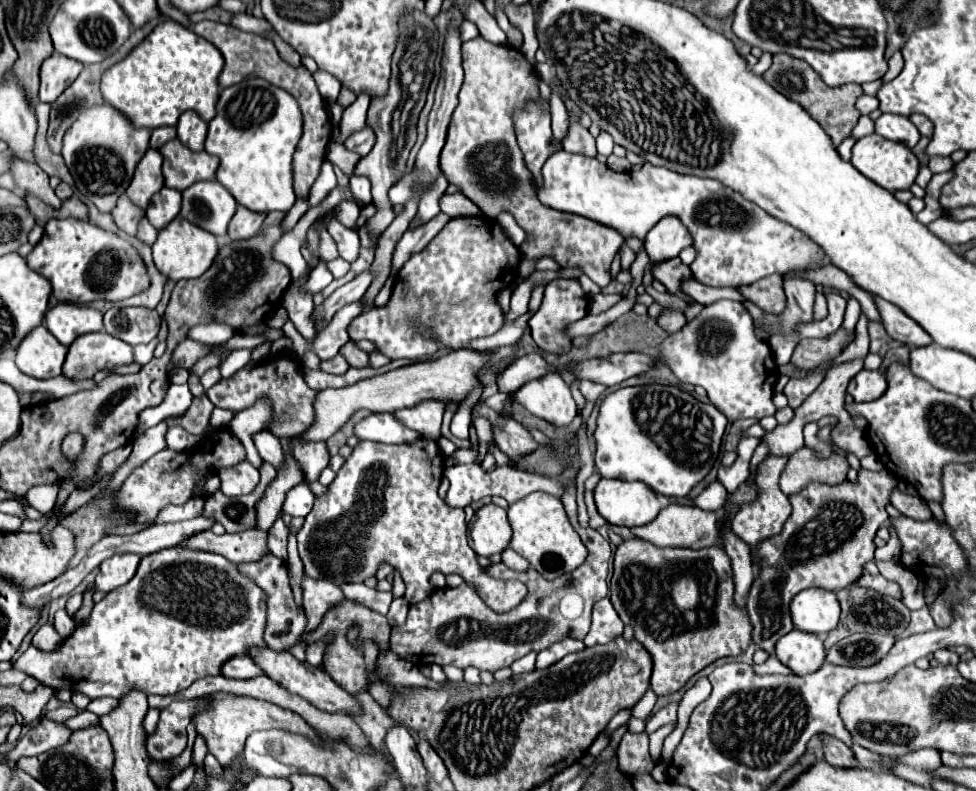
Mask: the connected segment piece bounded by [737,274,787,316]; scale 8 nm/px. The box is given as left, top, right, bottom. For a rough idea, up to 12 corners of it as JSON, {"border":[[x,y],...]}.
{"border":[[771,274],[737,288],[765,314],[785,308],[783,276]]}

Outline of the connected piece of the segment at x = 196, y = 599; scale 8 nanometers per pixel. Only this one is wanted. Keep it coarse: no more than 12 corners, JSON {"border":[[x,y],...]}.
{"border":[[165,548],[55,650],[53,690],[177,694],[265,646],[265,594]]}

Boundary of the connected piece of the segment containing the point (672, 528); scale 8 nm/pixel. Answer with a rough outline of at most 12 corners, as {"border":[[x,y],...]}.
{"border":[[669,504],[631,528],[655,546],[709,548],[717,514]]}

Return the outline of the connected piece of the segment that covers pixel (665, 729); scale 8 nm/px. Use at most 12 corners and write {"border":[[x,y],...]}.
{"border":[[665,725],[649,735],[653,761],[660,757],[665,738],[675,725]]}

